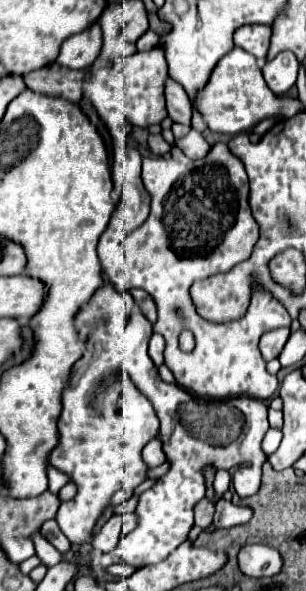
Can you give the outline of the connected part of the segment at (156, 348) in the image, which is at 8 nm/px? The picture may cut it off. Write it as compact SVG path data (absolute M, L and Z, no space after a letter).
M153 333L151 341L149 341L149 357L153 359L155 367L163 365L163 351L165 351L165 339L157 333Z

